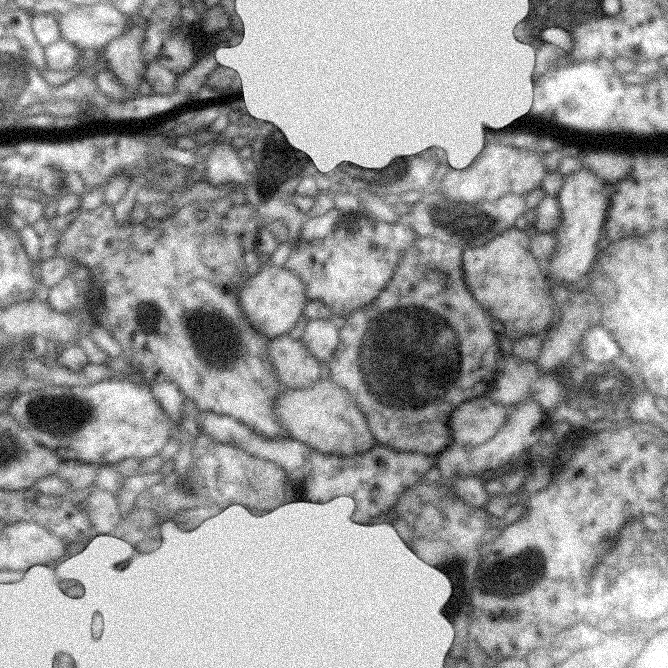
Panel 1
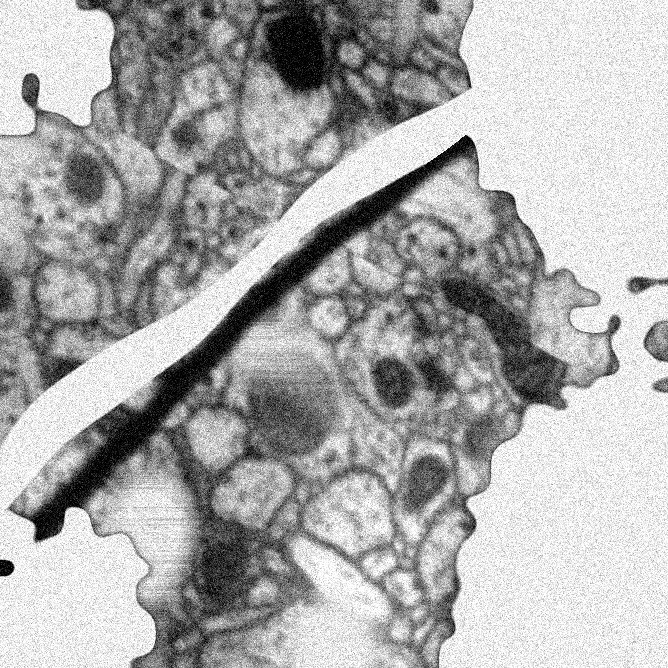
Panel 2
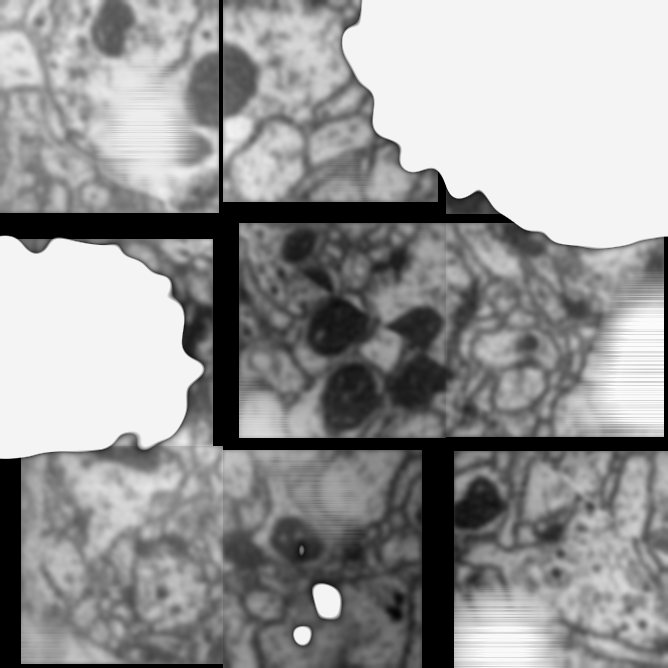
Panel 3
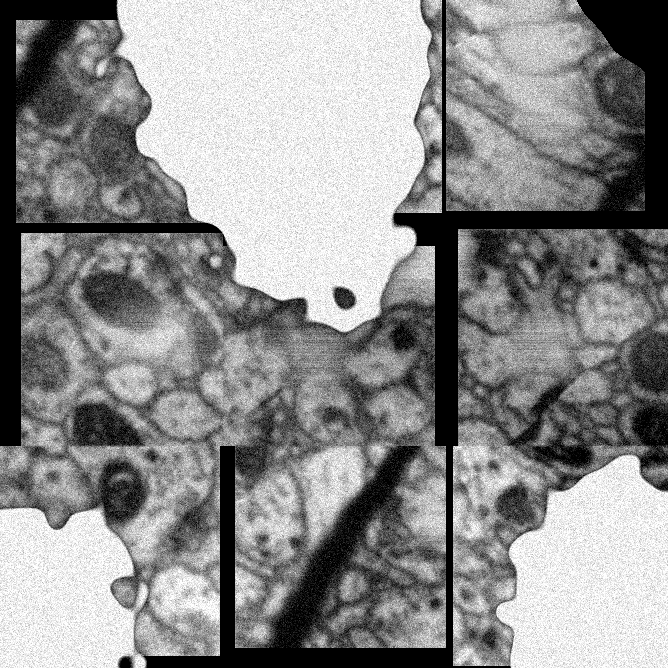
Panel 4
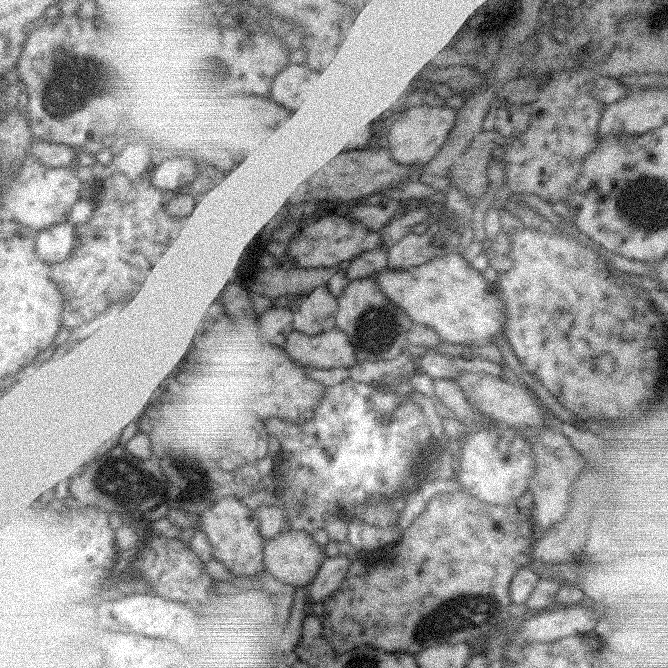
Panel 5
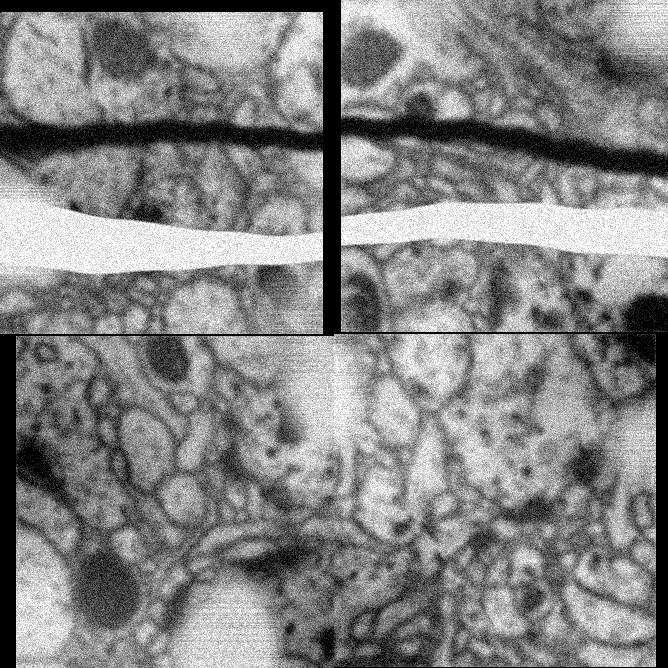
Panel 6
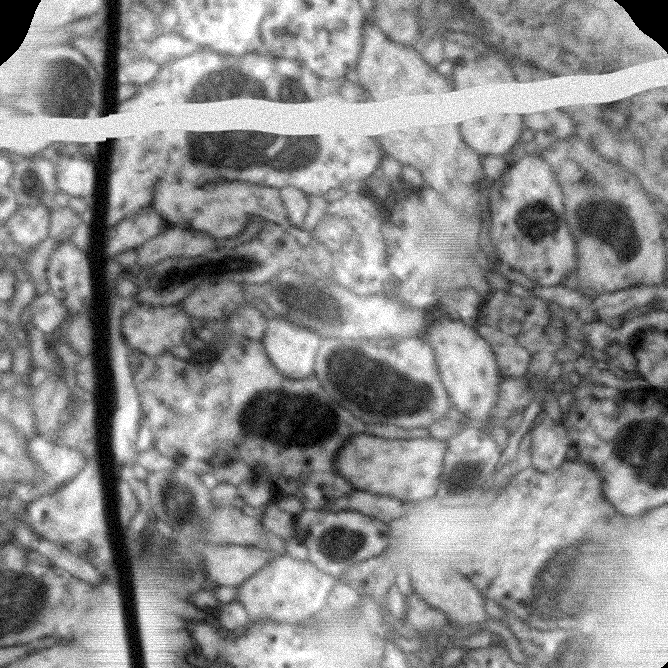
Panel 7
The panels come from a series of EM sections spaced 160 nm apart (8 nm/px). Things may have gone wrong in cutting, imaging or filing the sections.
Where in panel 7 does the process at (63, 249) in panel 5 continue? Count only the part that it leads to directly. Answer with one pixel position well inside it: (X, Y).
(549, 447)

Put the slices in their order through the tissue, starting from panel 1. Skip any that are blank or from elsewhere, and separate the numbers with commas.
1, 2, 4, 7, 3, 6, 5

